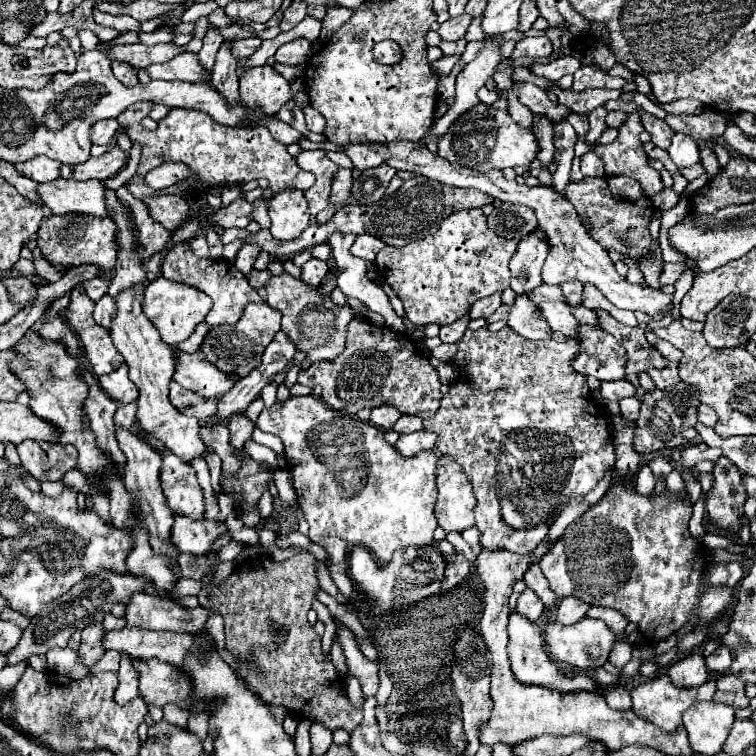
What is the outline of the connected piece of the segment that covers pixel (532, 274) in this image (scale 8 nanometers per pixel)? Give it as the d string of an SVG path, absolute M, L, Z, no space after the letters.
M531 232L527 238L519 242L517 252L509 262L511 288L515 294L527 294L543 284L541 268L547 254L549 244L545 238L539 236L539 232Z

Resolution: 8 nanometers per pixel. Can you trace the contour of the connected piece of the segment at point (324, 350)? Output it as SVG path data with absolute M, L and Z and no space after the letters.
M283 272L279 276L271 276L265 284L267 304L283 314L281 330L291 338L297 350L307 352L311 362L333 360L343 352L347 324L351 322L351 310L347 306L335 306L329 296L319 296L319 290L303 284L299 278Z

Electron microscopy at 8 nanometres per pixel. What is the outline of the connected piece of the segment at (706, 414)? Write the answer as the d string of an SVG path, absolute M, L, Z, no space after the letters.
M699 404L699 406L697 406L697 420L703 422L703 424L707 424L707 426L715 426L717 414L715 414L713 408L709 408L709 406L705 406L705 404Z

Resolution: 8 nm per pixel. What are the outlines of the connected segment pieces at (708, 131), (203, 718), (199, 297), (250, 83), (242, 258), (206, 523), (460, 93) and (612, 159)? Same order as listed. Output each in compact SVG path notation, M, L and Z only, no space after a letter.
M705 110L705 112L695 114L695 116L693 114L679 114L679 116L669 114L665 118L665 122L675 132L683 132L683 134L693 136L693 140L699 144L699 148L703 148L707 140L717 140L725 132L729 118L721 112Z
M207 714L189 716L189 730L191 730L191 734L195 732L199 736L199 740L203 742L207 738Z
M157 278L153 280L147 290L145 290L145 300L143 300L143 312L145 316L153 322L153 326L159 330L161 338L165 344L169 346L177 346L179 342L187 340L197 324L201 324L205 320L205 316L209 314L213 302L207 294L203 294L197 288L191 288L187 284L179 284L179 282L171 282L167 278Z
M269 64L259 68L249 68L241 78L241 102L251 102L259 106L265 114L277 114L283 104L291 100L289 82L279 76Z
M245 244L245 246L239 250L237 258L235 258L237 270L241 270L243 274L249 274L249 270L253 268L253 264L255 264L259 252L261 252L259 246L255 246L255 244Z
M177 516L171 528L171 542L179 552L189 552L189 554L205 554L211 550L213 542L217 536L227 533L227 526L219 524L215 520L191 520L187 516Z
M493 36L485 38L485 48L477 54L477 58L473 62L469 62L461 74L457 76L457 90L455 90L455 104L449 108L449 112L437 120L435 124L435 132L439 136L443 136L449 126L465 112L469 110L473 104L479 104L477 98L477 90L481 86L485 86L485 80L489 80L493 76L493 72L497 72L497 64L501 62L501 54L499 54L499 44L495 42Z
M629 114L625 124L619 128L617 140L607 146L597 146L595 154L605 162L607 174L625 174L635 178L643 186L643 192L653 198L659 190L663 190L663 182L659 172L649 166L649 158L639 140L641 132L643 126L637 122L637 114Z

